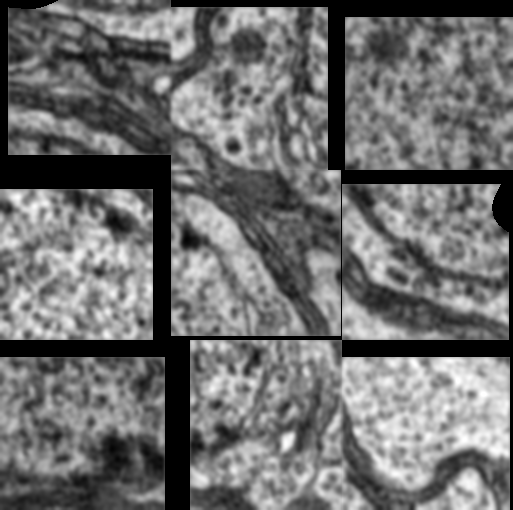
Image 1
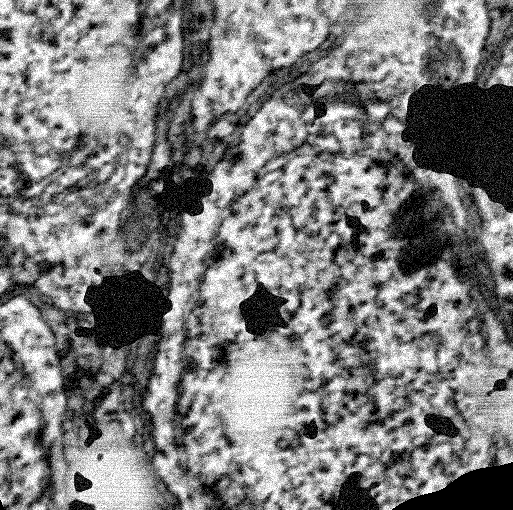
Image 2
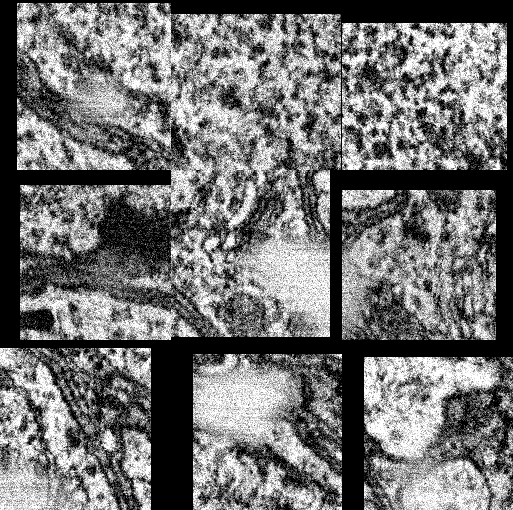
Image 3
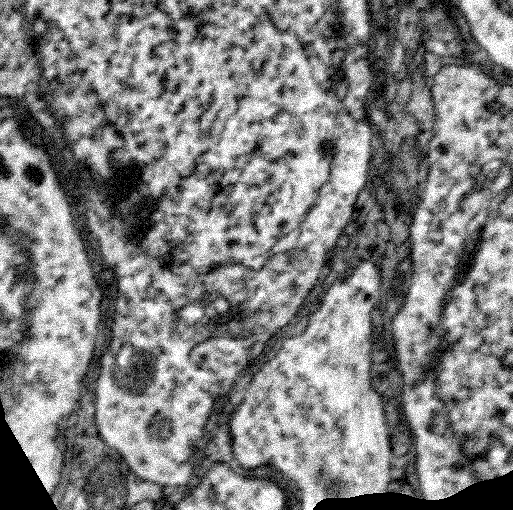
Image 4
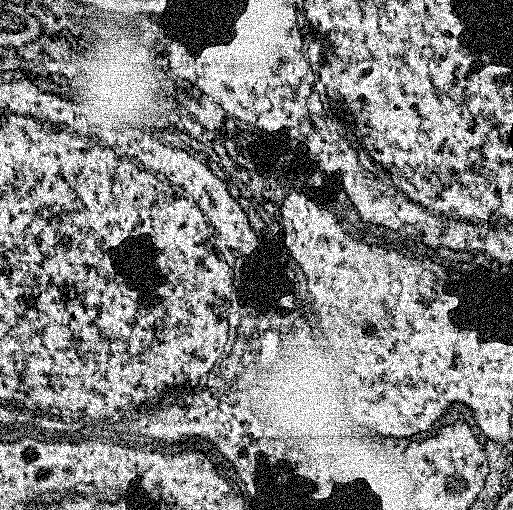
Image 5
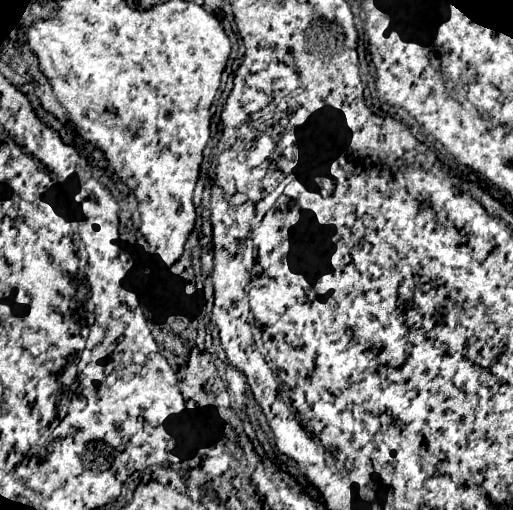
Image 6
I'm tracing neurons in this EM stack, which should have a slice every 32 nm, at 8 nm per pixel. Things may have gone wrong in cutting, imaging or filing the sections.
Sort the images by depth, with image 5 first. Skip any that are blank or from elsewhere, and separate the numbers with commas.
5, 6, 1, 4, 2, 3

